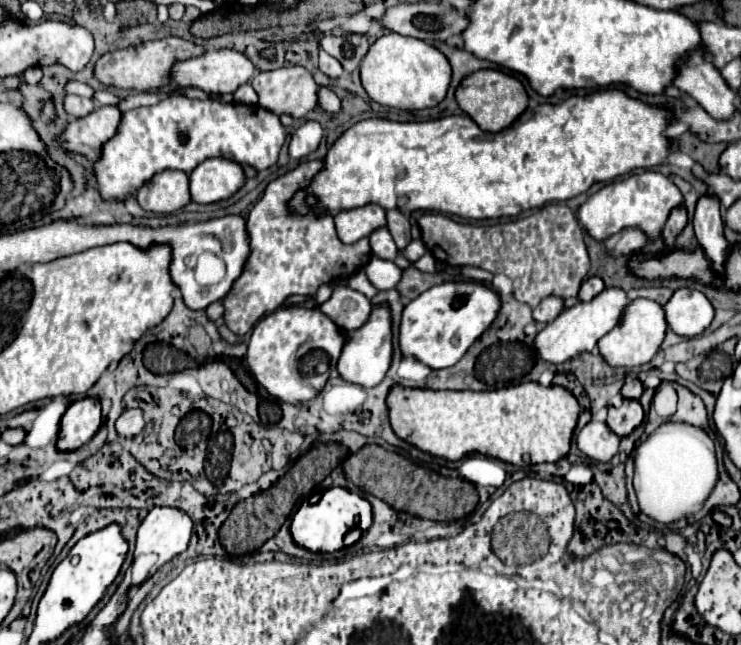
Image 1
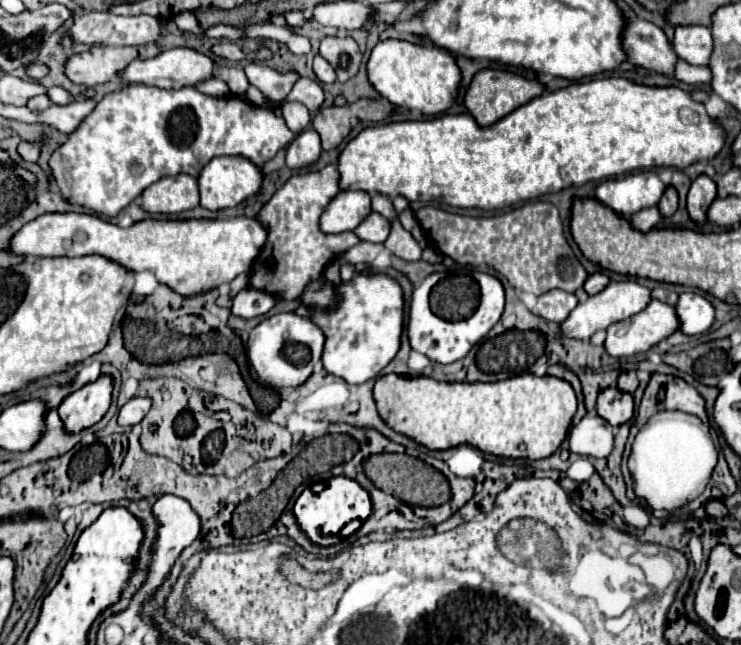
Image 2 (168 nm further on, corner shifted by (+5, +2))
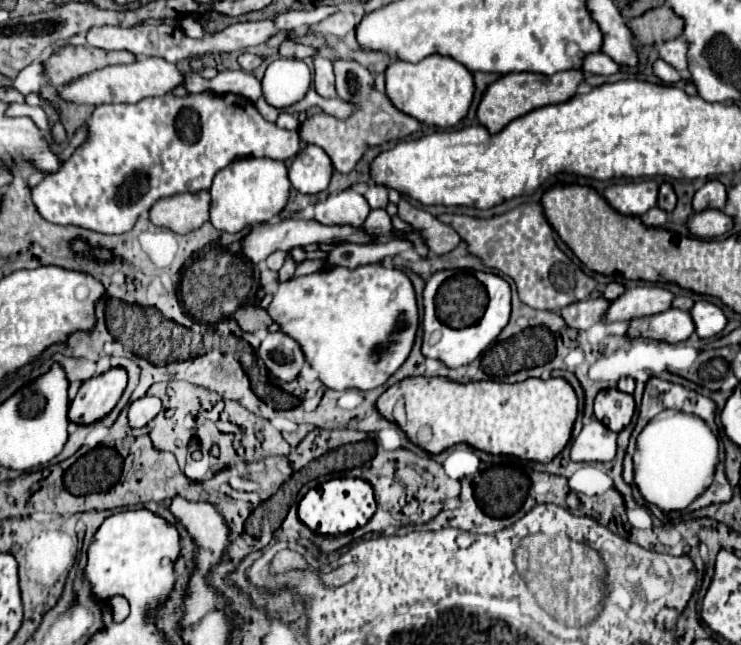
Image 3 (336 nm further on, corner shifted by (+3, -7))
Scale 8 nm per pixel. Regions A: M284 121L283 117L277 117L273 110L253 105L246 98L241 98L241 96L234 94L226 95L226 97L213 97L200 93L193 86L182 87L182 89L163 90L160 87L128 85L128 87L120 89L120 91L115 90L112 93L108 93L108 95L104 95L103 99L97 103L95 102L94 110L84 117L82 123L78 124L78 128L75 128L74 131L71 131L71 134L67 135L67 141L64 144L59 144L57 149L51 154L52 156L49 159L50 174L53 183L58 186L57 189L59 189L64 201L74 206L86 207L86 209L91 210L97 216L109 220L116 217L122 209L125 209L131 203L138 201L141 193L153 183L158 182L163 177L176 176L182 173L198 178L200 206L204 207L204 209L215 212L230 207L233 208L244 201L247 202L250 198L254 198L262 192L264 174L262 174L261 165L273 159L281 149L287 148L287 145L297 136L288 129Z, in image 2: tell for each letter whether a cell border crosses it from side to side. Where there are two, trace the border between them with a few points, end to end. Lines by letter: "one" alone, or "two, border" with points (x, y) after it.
A: two, border (260, 166), (239, 154), (214, 156), (201, 169), (197, 175), (198, 177)

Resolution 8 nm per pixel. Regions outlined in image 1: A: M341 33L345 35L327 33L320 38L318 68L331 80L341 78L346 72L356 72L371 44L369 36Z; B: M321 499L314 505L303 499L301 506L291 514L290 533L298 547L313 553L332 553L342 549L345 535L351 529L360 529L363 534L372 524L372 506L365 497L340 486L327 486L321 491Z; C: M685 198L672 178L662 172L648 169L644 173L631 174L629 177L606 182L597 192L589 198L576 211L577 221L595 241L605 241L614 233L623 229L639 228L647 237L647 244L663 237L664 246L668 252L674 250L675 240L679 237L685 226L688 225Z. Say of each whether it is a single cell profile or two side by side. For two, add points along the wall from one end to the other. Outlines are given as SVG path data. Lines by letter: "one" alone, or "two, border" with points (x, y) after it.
A: two, border (320, 48), (328, 52), (345, 72)
B: one
C: two, border (683, 207), (678, 206), (669, 214), (661, 230), (662, 235)

